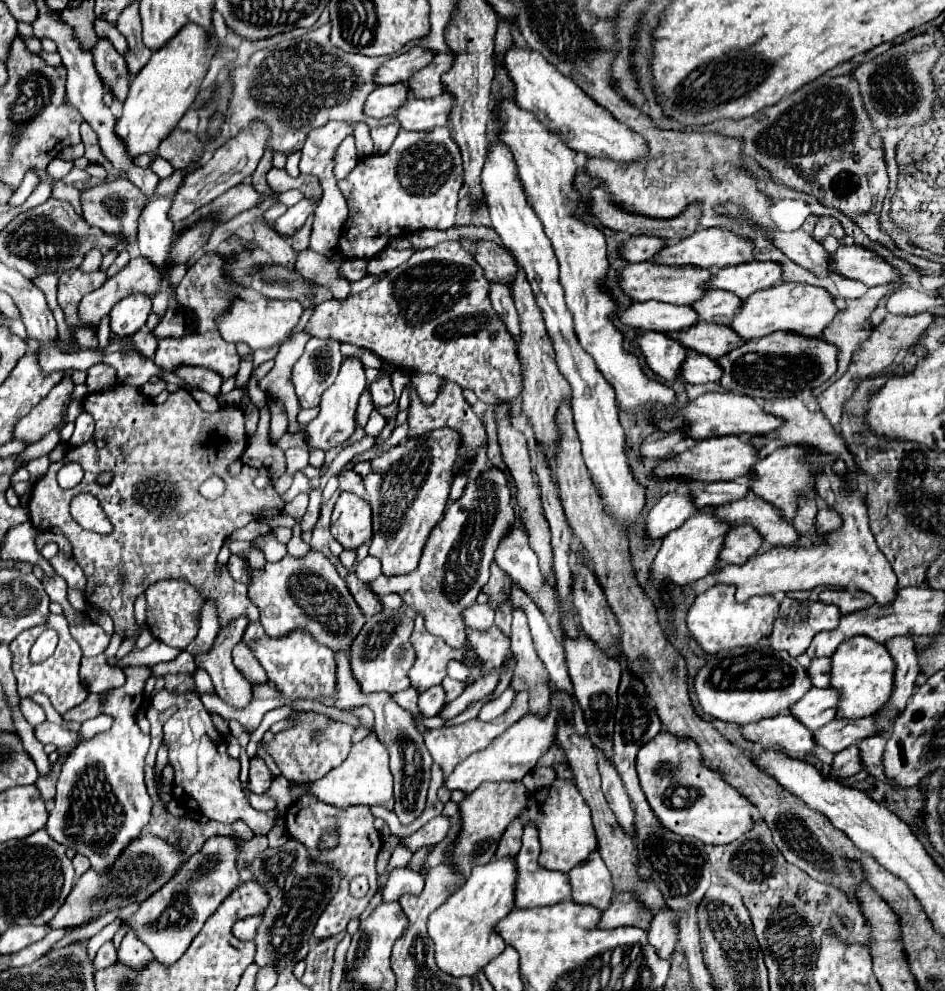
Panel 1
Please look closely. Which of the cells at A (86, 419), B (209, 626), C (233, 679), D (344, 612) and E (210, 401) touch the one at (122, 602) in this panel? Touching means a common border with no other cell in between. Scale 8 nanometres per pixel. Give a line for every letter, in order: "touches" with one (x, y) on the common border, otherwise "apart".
A: touches (92, 432)
B: touches (216, 609)
C: touches (237, 617)
D: touches (252, 602)
E: touches (201, 407)

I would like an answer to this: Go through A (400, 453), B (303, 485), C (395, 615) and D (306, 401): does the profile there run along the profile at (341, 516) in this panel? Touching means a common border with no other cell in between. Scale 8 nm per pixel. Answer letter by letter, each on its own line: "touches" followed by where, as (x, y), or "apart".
A: touches (371, 518)
B: apart
C: apart
D: apart

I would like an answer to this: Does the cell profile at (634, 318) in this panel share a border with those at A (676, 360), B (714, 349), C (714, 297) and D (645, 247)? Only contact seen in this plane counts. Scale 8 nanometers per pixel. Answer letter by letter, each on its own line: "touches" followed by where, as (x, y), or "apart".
A: touches (652, 331)
B: touches (684, 328)
C: touches (695, 311)
D: apart

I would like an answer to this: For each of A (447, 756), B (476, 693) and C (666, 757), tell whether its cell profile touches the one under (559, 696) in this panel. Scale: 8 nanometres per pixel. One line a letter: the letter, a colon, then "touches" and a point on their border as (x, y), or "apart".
A: touches (486, 746)
B: apart
C: apart

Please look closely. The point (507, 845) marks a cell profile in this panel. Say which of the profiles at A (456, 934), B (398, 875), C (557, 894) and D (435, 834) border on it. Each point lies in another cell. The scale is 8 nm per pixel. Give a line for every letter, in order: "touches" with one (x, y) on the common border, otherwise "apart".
A: touches (505, 857)
B: apart
C: touches (521, 841)
D: apart

